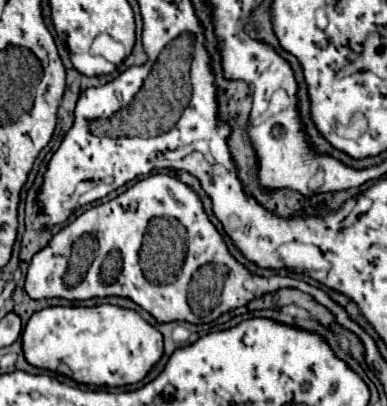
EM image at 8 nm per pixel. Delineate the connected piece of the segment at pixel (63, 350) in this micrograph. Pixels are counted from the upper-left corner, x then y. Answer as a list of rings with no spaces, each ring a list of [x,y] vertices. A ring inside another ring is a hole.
[[[117,305],[45,307],[27,321],[23,335],[25,359],[85,385],[123,387],[139,383],[163,355],[163,335],[137,311]]]

